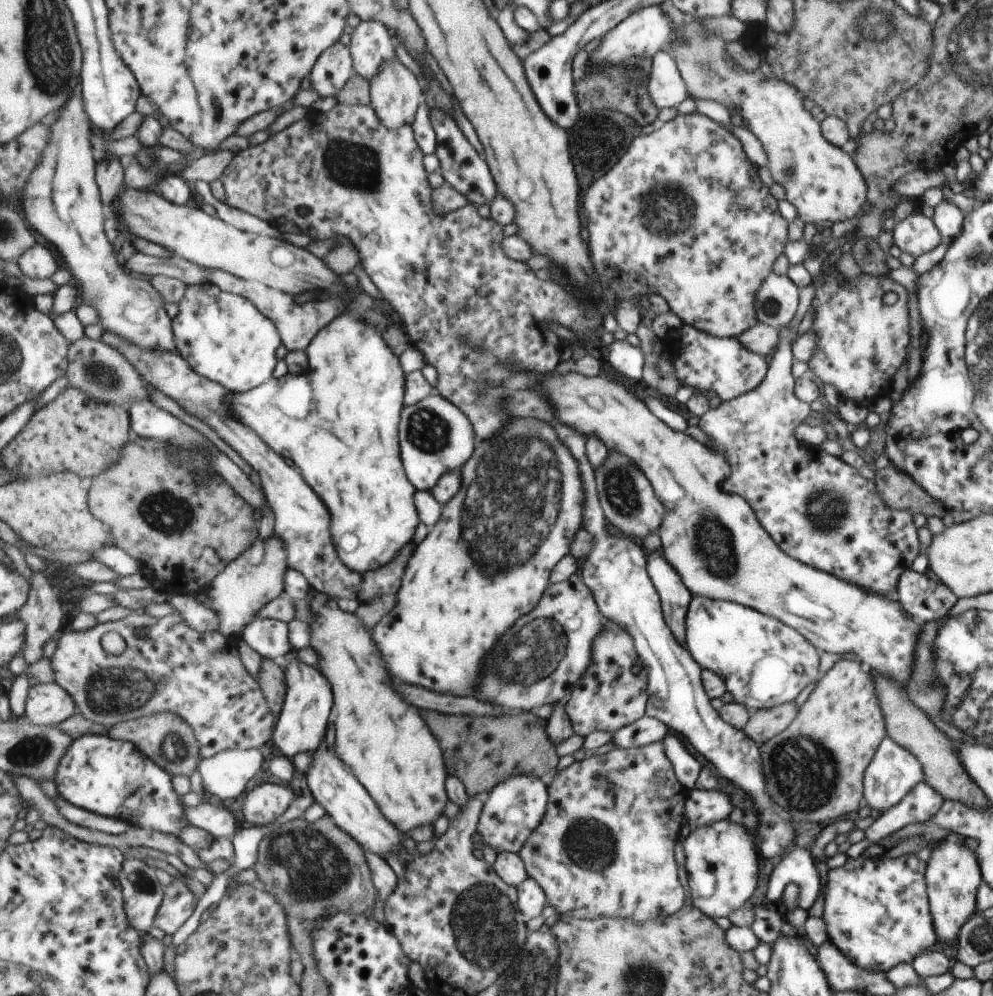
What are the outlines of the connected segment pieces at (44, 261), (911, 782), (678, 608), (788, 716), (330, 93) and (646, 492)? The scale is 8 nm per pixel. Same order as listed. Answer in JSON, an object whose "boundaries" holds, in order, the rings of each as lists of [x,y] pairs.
{"boundaries":[[[[41,244],[27,250],[17,262],[23,275],[31,279],[48,280],[57,272],[57,262],[53,254]]],[[[885,736],[863,772],[863,798],[870,809],[883,812],[899,804],[924,778],[919,760],[909,750]]],[[[661,550],[647,556],[647,575],[659,594],[665,625],[673,638],[684,646],[684,620],[690,602],[690,593],[681,583],[677,572],[666,562]]],[[[793,701],[769,709],[758,709],[753,715],[749,715],[742,731],[752,742],[764,744],[771,736],[785,730],[795,719],[797,712]]],[[[337,42],[320,57],[310,75],[311,88],[322,98],[338,97],[345,82],[354,74],[347,46]]],[[[611,452],[594,471],[599,504],[603,508],[603,515],[609,518],[614,529],[634,538],[643,538],[660,529],[660,523],[664,519],[664,506],[656,498],[645,474],[632,460],[623,454]]]]}

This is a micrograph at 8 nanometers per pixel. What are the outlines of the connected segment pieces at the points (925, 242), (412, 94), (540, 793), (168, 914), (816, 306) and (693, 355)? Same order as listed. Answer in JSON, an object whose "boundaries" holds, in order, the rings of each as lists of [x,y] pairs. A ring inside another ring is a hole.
{"boundaries":[[[[918,210],[917,214],[895,222],[891,232],[892,245],[913,258],[929,253],[943,242],[932,220]]],[[[396,56],[383,62],[378,72],[368,80],[368,96],[370,99],[368,106],[376,112],[380,122],[388,129],[397,129],[399,126],[413,123],[422,93],[423,90],[416,76]]],[[[533,774],[512,775],[484,795],[477,833],[483,838],[483,844],[493,848],[496,854],[519,853],[523,842],[541,823],[545,815],[545,804],[547,792],[543,780],[539,780],[539,777],[534,777]]],[[[189,878],[177,880],[167,888],[165,888],[164,903],[160,907],[157,914],[155,927],[163,930],[165,934],[173,935],[195,912],[198,899],[191,892],[191,888],[187,886]]],[[[836,262],[835,267],[833,267],[828,273],[821,273],[812,280],[813,288],[815,289],[815,296],[813,296],[813,300],[811,302],[810,309],[813,311],[813,324],[811,326],[812,334],[815,336],[815,349],[814,354],[811,356],[811,359],[807,362],[808,367],[808,374],[814,375],[815,377],[819,378],[819,380],[823,383],[823,385],[830,385],[840,396],[841,400],[844,401],[853,401],[855,404],[860,404],[861,402],[865,402],[865,400],[873,400],[873,396],[877,396],[877,394],[881,394],[881,388],[885,386],[885,382],[889,382],[891,380],[891,376],[897,372],[897,368],[903,364],[903,360],[905,360],[905,348],[907,348],[907,342],[910,342],[910,328],[907,328],[907,300],[906,300],[906,292],[903,289],[903,286],[900,286],[898,283],[893,282],[893,280],[890,280],[888,277],[880,277],[877,275],[869,275],[866,273],[861,273],[857,277],[847,280],[841,276],[841,274],[836,269]],[[887,292],[892,292],[893,294],[897,295],[897,301],[895,304],[891,304],[891,306],[887,306],[887,304],[883,304],[883,295]]],[[[685,324],[681,325],[677,336],[679,336],[679,352],[671,364],[674,376],[681,387],[706,393],[711,390],[720,401],[732,401],[733,398],[756,389],[757,384],[764,381],[765,370],[768,370],[767,362],[760,355],[751,353],[737,338],[716,338]]]]}

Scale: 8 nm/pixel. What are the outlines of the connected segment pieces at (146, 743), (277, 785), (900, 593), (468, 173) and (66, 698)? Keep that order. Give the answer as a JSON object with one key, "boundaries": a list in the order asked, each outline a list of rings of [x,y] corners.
{"boundaries":[[[[171,712],[132,719],[117,724],[109,732],[109,736],[113,739],[135,744],[143,754],[158,766],[163,767],[172,777],[190,777],[195,770],[199,770],[200,763],[203,761],[200,743],[197,741],[193,728],[184,719]]],[[[263,782],[249,792],[244,799],[242,814],[245,825],[265,827],[283,816],[296,798],[293,790],[283,782]]],[[[913,570],[900,575],[894,598],[905,612],[926,624],[945,619],[957,600],[943,584]]],[[[432,109],[428,112],[428,118],[436,135],[434,156],[439,161],[439,170],[444,183],[457,190],[457,193],[463,194],[472,205],[487,204],[489,206],[496,193],[496,184],[487,162],[479,157],[471,144],[467,142],[461,130],[457,128],[451,114],[440,109]]],[[[59,683],[38,684],[30,688],[25,718],[35,725],[57,727],[78,711],[72,695]]]]}

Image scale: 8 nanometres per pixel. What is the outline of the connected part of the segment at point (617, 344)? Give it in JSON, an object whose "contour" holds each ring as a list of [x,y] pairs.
{"contour":[[[625,340],[614,341],[603,352],[603,361],[607,362],[613,370],[631,380],[642,379],[644,357],[638,347],[627,344]]]}

